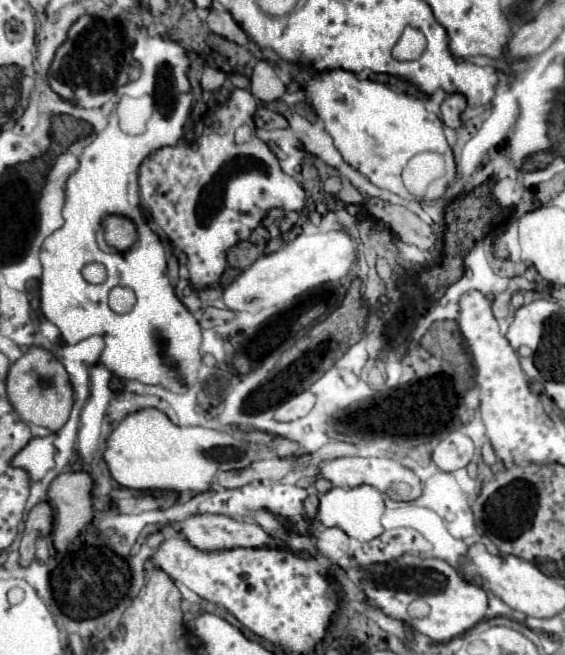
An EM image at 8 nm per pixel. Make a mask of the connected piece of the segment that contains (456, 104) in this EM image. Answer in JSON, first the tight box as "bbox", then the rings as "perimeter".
{"bbox":[441,93,467,127],"perimeter":[[[451,93],[447,95],[447,99],[441,103],[441,119],[447,127],[459,127],[461,125],[461,111],[467,107],[467,101],[461,93]]]}

